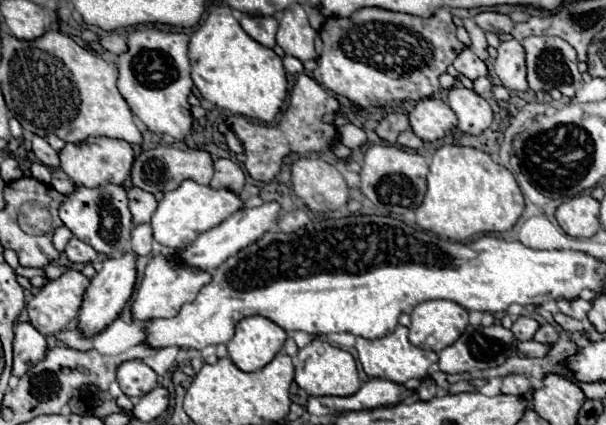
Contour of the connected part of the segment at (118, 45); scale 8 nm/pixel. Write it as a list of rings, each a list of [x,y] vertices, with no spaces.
[[[106,33],[106,35],[102,35],[102,37],[100,37],[100,45],[102,45],[104,49],[116,53],[116,55],[124,53],[124,49],[126,49],[126,41],[124,41],[124,37],[120,37],[118,33]]]

